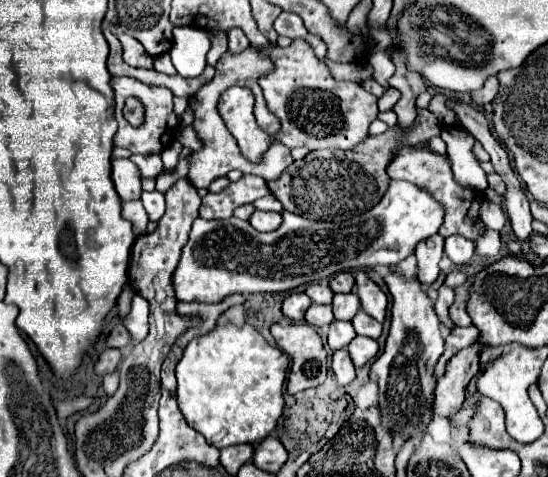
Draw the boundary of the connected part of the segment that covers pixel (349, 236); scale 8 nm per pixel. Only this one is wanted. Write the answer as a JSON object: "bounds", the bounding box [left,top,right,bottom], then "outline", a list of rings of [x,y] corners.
{"bounds":[172,182,444,302],"outline":[[[390,182],[384,198],[370,212],[346,222],[314,222],[300,218],[280,208],[282,224],[274,232],[258,232],[248,220],[204,220],[196,218],[192,224],[190,240],[182,250],[182,258],[172,278],[174,294],[178,302],[220,302],[228,294],[252,294],[252,292],[284,292],[302,284],[330,278],[342,270],[360,270],[368,266],[396,266],[410,256],[416,244],[438,232],[444,222],[444,206],[434,200],[430,192],[418,188],[412,182]]]}

